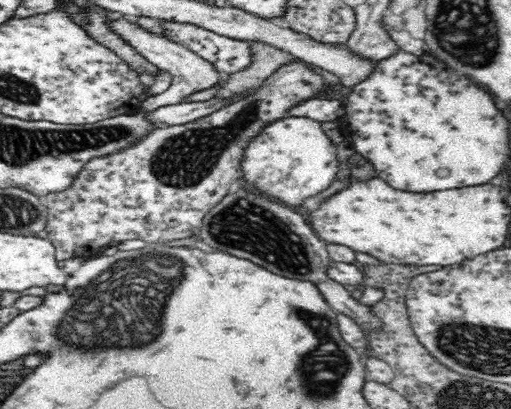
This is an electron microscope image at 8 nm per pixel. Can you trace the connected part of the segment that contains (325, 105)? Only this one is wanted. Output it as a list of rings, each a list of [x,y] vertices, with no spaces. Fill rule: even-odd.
[[[311,98],[297,107],[289,109],[291,117],[309,117],[319,124],[323,122],[339,122],[344,114],[342,102],[335,99]]]

